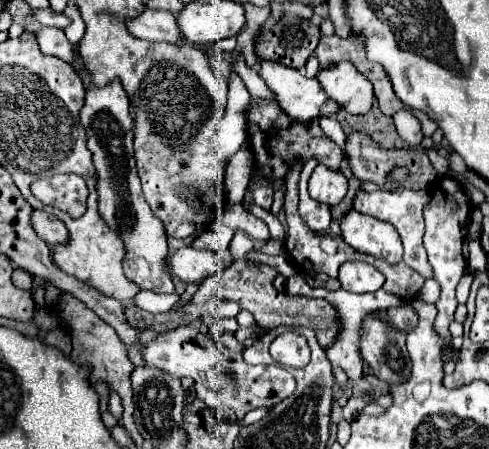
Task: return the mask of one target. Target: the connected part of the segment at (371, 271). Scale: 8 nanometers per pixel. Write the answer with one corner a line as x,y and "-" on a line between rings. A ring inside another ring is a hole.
346,262
340,266
338,274
340,286
348,292
364,294
364,292
376,292
384,284
384,276
366,262

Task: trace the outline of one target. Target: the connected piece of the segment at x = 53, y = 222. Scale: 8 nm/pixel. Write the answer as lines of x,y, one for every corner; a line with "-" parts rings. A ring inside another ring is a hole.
34,210
32,226
34,226
36,234
40,234
40,238
44,238
44,242
48,242
50,246
68,242
68,228
64,226
64,222
60,222
56,216
52,216
48,212

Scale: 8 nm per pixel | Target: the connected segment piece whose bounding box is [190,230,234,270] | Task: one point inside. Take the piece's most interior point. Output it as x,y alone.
217,241

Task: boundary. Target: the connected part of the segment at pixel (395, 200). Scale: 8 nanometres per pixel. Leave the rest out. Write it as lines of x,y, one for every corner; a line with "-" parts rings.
358,190
356,198
354,198
354,210
358,210
360,214
366,214
366,216
372,216
372,218
378,218
378,220
386,220
390,222
402,242
404,242
404,262
414,268
420,276
424,278
434,278
434,272
432,272
432,266
430,262
426,260
426,250
422,246
422,236
424,236
424,218
422,218
422,210
424,206
428,204
428,190
398,190
398,192
388,192
388,190
376,190
376,192
362,192

